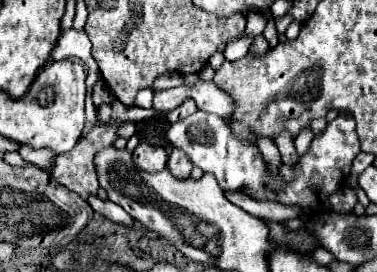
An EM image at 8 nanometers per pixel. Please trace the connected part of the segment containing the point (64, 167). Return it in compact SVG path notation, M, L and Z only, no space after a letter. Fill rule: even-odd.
M120 124L96 125L88 134L82 135L74 150L58 154L52 166L52 176L56 182L72 192L78 192L82 198L96 194L100 186L94 158L116 140L119 127Z

